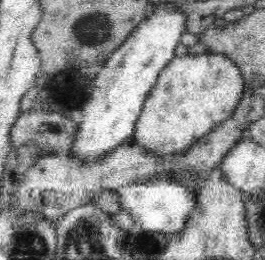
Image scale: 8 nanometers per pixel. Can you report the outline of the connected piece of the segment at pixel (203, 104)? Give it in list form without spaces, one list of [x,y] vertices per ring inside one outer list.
[[[193,50],[188,55],[173,57],[145,98],[131,141],[157,158],[177,156],[175,152],[192,149],[204,134],[233,114],[243,98],[244,86],[240,67],[224,54]]]

